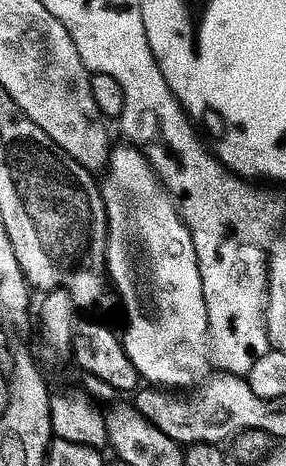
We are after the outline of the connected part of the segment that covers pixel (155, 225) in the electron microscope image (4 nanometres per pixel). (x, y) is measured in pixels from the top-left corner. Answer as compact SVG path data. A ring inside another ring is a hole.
M130 144L123 145L117 145L111 151L106 166L108 174L100 182L104 218L108 222L104 264L111 287L113 284L126 312L127 324L122 332L122 341L131 363L145 383L163 390L194 390L207 383L212 376L214 355L204 285L193 237L180 217L175 199L164 189L145 155Z

